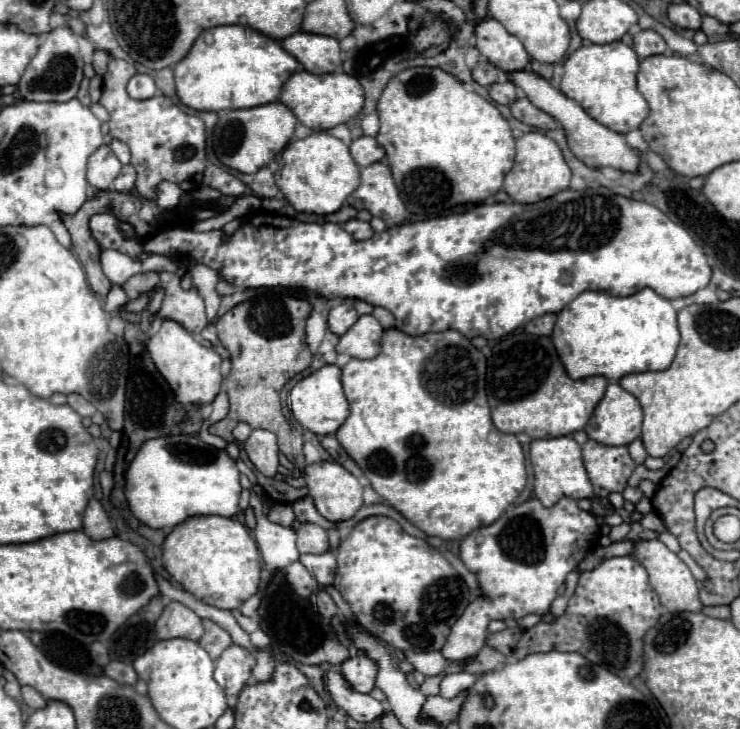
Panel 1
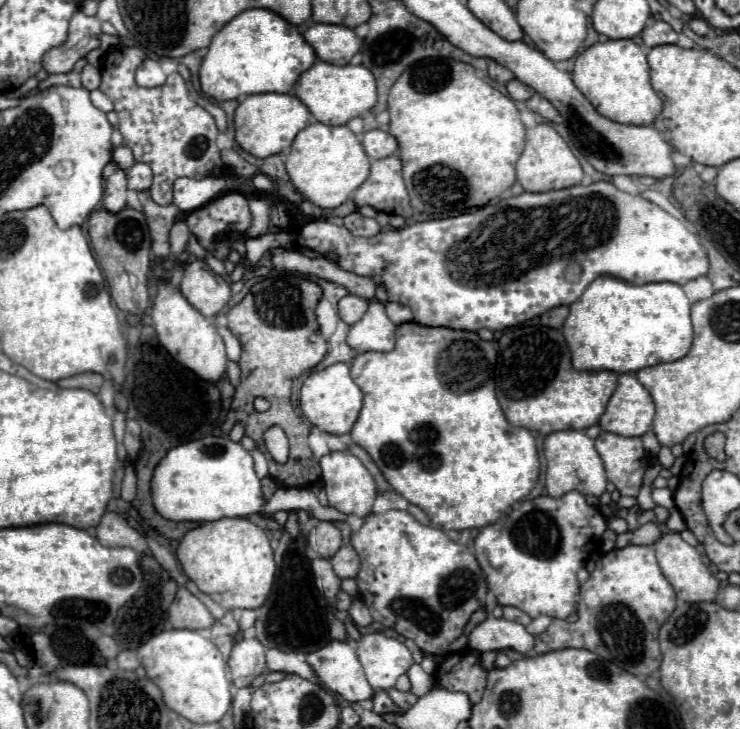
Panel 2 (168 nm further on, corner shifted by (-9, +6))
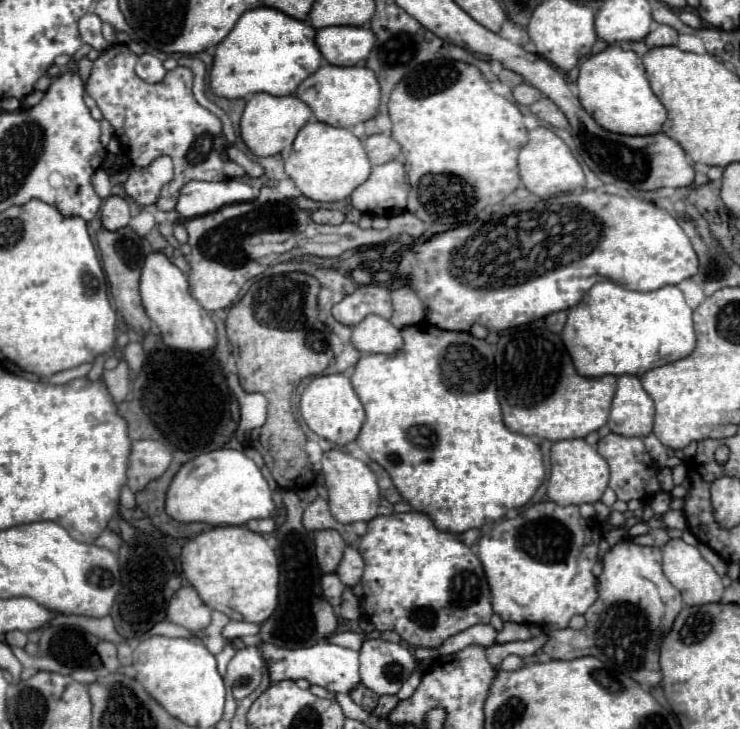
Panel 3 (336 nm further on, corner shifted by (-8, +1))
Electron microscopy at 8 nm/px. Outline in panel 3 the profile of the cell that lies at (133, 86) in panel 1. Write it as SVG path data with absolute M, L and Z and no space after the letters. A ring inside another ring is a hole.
M141 54L139 56L139 62L137 62L137 74L139 78L155 84L155 82L161 82L163 76L165 76L165 68L163 68L163 62L153 56L153 54Z

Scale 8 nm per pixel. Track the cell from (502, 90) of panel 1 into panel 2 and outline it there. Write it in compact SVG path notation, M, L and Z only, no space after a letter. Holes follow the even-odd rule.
M518 79L508 81L508 83L506 83L506 91L510 93L510 97L512 97L514 101L528 101L528 97L532 97L532 93L534 93L532 87L520 83Z

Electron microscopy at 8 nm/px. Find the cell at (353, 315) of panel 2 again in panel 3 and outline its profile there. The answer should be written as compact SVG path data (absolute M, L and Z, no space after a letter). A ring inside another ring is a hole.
M359 286L353 294L347 294L333 306L333 318L345 326L359 324L367 314L379 314L391 318L391 296L383 286Z

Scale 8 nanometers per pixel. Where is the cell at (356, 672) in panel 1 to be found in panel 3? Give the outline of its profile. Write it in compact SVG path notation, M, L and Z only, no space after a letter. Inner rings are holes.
M381 638L365 640L359 656L361 684L379 696L397 694L417 666L407 648Z

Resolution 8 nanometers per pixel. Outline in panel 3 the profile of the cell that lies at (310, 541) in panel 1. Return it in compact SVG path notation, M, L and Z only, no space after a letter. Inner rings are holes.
M321 530L315 536L315 552L317 552L317 564L319 568L329 574L335 572L345 550L345 540L335 530Z

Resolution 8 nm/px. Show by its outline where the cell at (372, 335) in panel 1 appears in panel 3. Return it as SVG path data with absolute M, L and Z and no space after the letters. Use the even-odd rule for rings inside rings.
M369 314L363 322L359 322L359 326L353 328L351 340L357 350L375 354L395 354L403 346L401 330L377 314Z

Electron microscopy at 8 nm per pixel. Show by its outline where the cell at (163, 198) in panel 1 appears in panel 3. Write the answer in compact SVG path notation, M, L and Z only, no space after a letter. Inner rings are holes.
M223 180L223 182L187 182L181 190L177 212L183 218L195 218L209 212L215 212L233 202L255 200L255 190L241 180Z

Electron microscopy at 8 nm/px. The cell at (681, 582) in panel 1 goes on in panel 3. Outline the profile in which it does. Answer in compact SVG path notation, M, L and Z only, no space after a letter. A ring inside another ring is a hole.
M669 540L663 546L663 572L669 578L669 582L681 592L683 602L689 606L701 606L701 604L709 604L709 602L721 602L723 596L723 582L721 576L713 570L713 566L709 562L703 560L703 556L699 554L699 550L691 544L685 544L683 540Z

